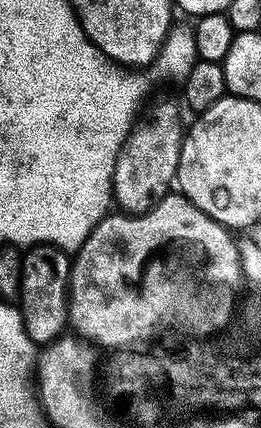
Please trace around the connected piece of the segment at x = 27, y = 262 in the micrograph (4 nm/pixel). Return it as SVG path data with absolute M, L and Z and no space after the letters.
M37 244L29 247L22 256L22 278L18 307L24 323L24 333L37 346L47 346L61 339L63 328L68 324L68 273L70 256L55 244Z

